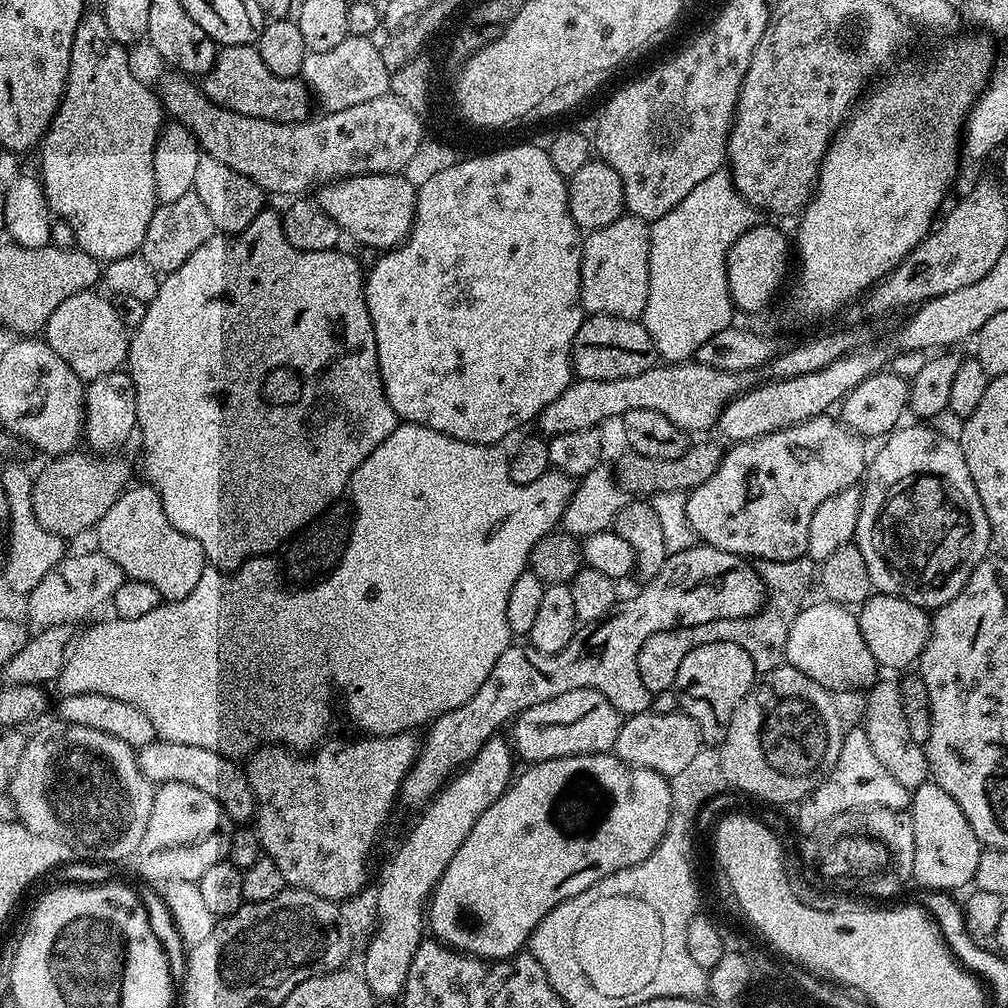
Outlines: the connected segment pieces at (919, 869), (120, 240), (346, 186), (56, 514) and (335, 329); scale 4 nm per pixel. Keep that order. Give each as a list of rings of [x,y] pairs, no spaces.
[[[934,783],[911,789],[910,811],[914,822],[914,870],[912,880],[921,884],[921,889],[951,893],[952,888],[971,885],[976,878],[978,858],[982,851],[980,840],[974,834],[962,806]]]
[[[85,11],[74,34],[64,96],[38,148],[38,179],[51,211],[68,223],[76,239],[73,240],[75,247],[101,262],[137,255],[146,238],[146,226],[150,226],[150,218],[158,207],[154,190],[154,146],[166,112],[159,95],[132,73],[128,52],[129,49],[110,34],[103,11]]]
[[[383,172],[382,174],[362,174],[361,176],[348,176],[345,180],[333,180],[319,185],[314,199],[330,218],[336,220],[341,233],[357,245],[365,244],[381,250],[396,248],[408,237],[408,231],[412,229],[414,214],[416,213],[417,185],[411,184],[402,174]]]
[[[80,451],[51,457],[48,465],[34,476],[34,517],[38,518],[38,524],[44,529],[63,538],[76,536],[87,528],[88,531],[95,529],[96,523],[104,517],[106,510],[110,510],[110,506],[114,506],[133,479],[132,468],[123,460],[123,455],[104,454],[97,459],[87,451]]]
[[[271,210],[260,212],[258,218],[254,218],[254,222],[250,222],[250,226],[246,226],[246,230],[235,234],[212,236],[205,244],[198,246],[198,250],[194,250],[194,254],[190,254],[190,258],[186,258],[186,262],[182,262],[182,266],[178,266],[178,270],[167,273],[161,279],[158,294],[154,294],[154,298],[148,303],[146,318],[142,318],[142,326],[134,329],[128,341],[126,370],[132,375],[132,381],[134,382],[138,440],[140,436],[140,444],[144,447],[143,479],[162,498],[162,510],[166,510],[166,518],[170,518],[170,526],[174,526],[174,530],[182,530],[182,534],[190,534],[190,538],[194,538],[194,542],[198,542],[202,546],[205,561],[209,565],[219,568],[221,572],[234,572],[242,567],[247,560],[252,559],[253,556],[266,556],[275,553],[275,548],[281,547],[280,549],[283,549],[297,533],[307,528],[311,520],[315,520],[320,513],[333,507],[339,501],[336,499],[343,494],[344,487],[347,484],[349,487],[353,483],[360,463],[379,444],[386,442],[386,438],[390,438],[390,434],[395,430],[398,423],[398,418],[394,414],[394,406],[390,406],[390,402],[386,398],[386,390],[382,386],[382,374],[378,370],[378,346],[374,338],[374,326],[370,318],[370,310],[366,306],[366,298],[364,297],[365,273],[362,271],[359,262],[356,261],[355,255],[349,254],[347,256],[346,253],[340,251],[298,250],[294,246],[290,246],[290,242],[286,238],[281,213],[279,211],[271,212]]]

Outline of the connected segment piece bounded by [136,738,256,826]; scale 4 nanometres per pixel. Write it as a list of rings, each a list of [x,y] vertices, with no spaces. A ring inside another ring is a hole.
[[[157,739],[150,746],[138,749],[136,757],[142,774],[154,786],[166,782],[186,782],[186,786],[195,786],[197,790],[206,790],[218,806],[232,820],[233,825],[244,826],[253,819],[256,799],[248,781],[248,774],[243,763],[231,756],[223,756],[214,750],[206,750],[202,746],[186,746],[186,742],[170,742]]]

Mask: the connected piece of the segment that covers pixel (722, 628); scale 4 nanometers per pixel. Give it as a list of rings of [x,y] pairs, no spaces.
[[[756,612],[746,618],[714,619],[697,626],[678,627],[650,634],[638,652],[638,670],[646,690],[653,695],[671,691],[677,680],[678,669],[690,651],[709,642],[733,642],[750,655],[757,673],[764,673],[764,616]]]

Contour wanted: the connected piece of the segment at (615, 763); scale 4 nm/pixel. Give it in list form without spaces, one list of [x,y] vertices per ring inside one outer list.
[[[599,752],[585,756],[563,756],[553,760],[542,760],[525,768],[528,769],[524,773],[521,771],[513,779],[508,786],[508,791],[502,794],[502,798],[498,798],[498,802],[494,802],[494,806],[490,806],[490,810],[486,810],[486,814],[482,814],[482,818],[478,818],[478,822],[474,822],[474,830],[470,830],[470,834],[466,834],[466,842],[462,842],[462,846],[458,846],[458,854],[454,854],[454,858],[450,858],[426,908],[426,924],[435,939],[458,952],[481,956],[483,960],[506,960],[509,956],[516,955],[527,945],[538,922],[542,922],[542,918],[546,918],[546,914],[551,908],[582,894],[582,890],[610,878],[610,874],[618,874],[618,870],[638,866],[638,862],[650,858],[650,854],[658,846],[658,842],[662,842],[674,811],[672,785],[665,777],[659,776],[654,770],[646,770],[622,762],[614,754]]]

